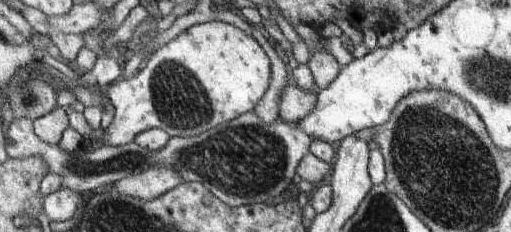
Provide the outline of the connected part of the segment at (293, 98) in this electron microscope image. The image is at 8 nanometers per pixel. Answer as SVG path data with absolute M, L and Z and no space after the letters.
M291 81L282 91L280 118L289 123L299 123L315 109L318 93L318 90L304 90Z

